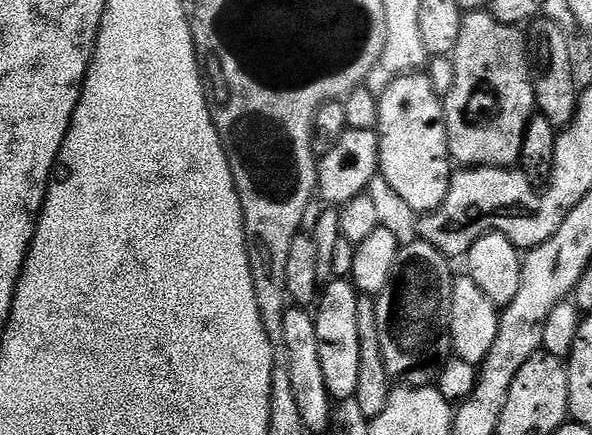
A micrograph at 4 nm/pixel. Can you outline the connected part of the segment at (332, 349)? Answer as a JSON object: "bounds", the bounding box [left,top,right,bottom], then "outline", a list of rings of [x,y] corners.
{"bounds":[314,280,362,403],"outline":[[[333,280],[323,287],[314,310],[318,332],[318,356],[322,359],[322,372],[326,375],[326,388],[337,403],[355,399],[358,392],[358,371],[362,365],[362,352],[358,344],[358,300],[361,295],[348,280]]]}

